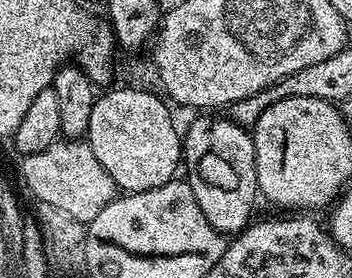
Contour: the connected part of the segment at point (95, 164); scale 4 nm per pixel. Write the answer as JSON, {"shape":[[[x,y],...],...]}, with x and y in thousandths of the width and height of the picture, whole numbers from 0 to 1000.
{"shape":[[[173,496],[134,518],[116,547],[88,547],[54,583],[57,633],[71,669],[105,705],[105,723],[116,737],[162,745],[213,791],[247,799],[278,784],[278,766],[301,755],[307,730],[335,701],[324,640],[301,626],[290,583],[267,568],[267,540],[256,540],[236,500]]]}

